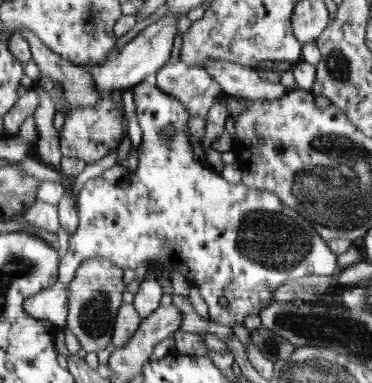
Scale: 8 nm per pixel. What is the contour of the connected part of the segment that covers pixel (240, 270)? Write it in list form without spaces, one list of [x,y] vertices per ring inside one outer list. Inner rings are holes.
[[[153,76],[132,90],[137,119],[143,131],[143,141],[138,147],[138,166],[132,176],[118,184],[103,176],[85,182],[76,202],[78,226],[68,238],[69,247],[61,261],[60,280],[49,290],[42,291],[41,296],[28,298],[25,304],[28,314],[64,328],[68,315],[69,282],[73,281],[84,260],[95,256],[111,259],[123,270],[155,266],[183,276],[198,288],[208,305],[211,320],[231,328],[244,324],[249,315],[258,315],[269,308],[277,287],[305,276],[333,276],[339,272],[337,254],[328,241],[316,232],[305,216],[285,205],[280,195],[247,186],[241,180],[237,184],[229,184],[225,177],[213,172],[211,166],[203,166],[195,160],[195,148],[188,134],[190,115],[175,98],[156,86]],[[167,125],[175,127],[175,136],[166,140],[160,131]],[[221,296],[228,299],[229,307],[219,303]]]

